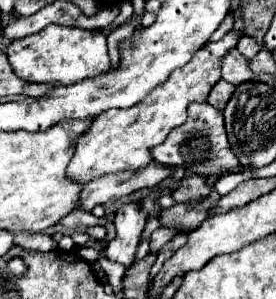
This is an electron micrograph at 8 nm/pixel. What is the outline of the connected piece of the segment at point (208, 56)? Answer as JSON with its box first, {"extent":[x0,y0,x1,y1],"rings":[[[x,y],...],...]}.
{"extent":[66,33,240,185],"rings":[[[226,33],[220,41],[204,45],[184,67],[172,71],[168,81],[158,85],[140,105],[128,109],[108,109],[98,115],[88,131],[78,139],[76,151],[66,169],[68,179],[80,185],[86,185],[98,177],[122,173],[122,171],[138,171],[154,163],[152,149],[160,145],[168,133],[186,121],[186,107],[192,101],[206,101],[212,85],[220,79],[220,57],[232,49],[240,33]]]}

